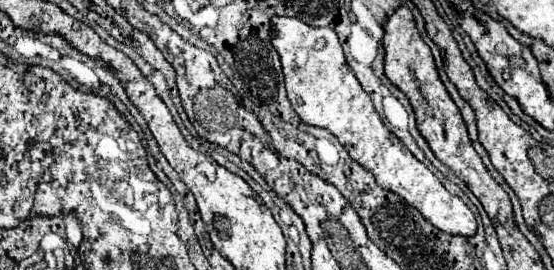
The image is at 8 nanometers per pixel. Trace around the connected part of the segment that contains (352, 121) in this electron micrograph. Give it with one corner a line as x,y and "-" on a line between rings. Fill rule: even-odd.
274,17
270,37
282,61
288,99
304,123
328,129
338,137
350,157
374,175
382,189
400,195
440,231
462,237
476,235
476,219
466,203
448,193
440,179
382,123
372,99
346,63
338,35
330,27
310,27
296,17
-
320,39
326,41
326,45
318,45

